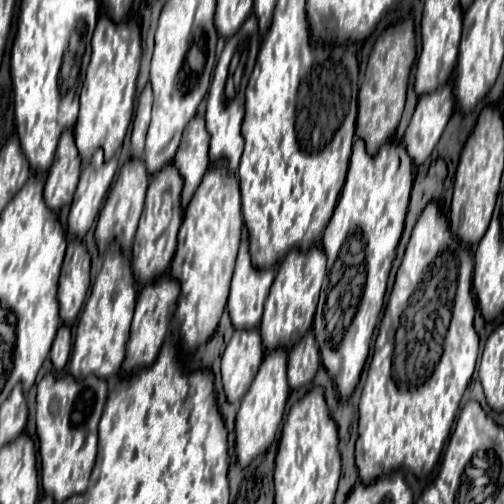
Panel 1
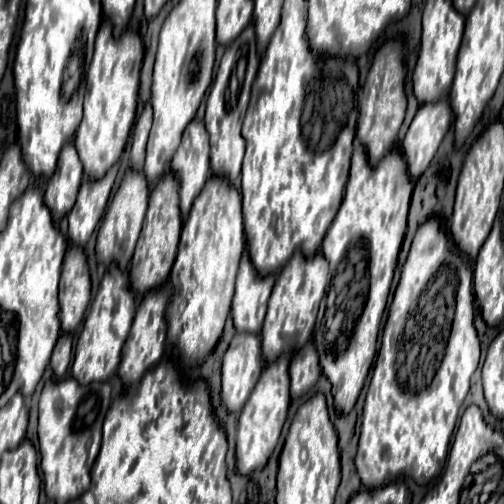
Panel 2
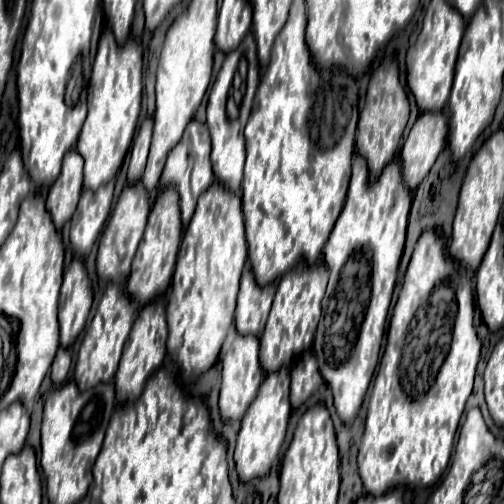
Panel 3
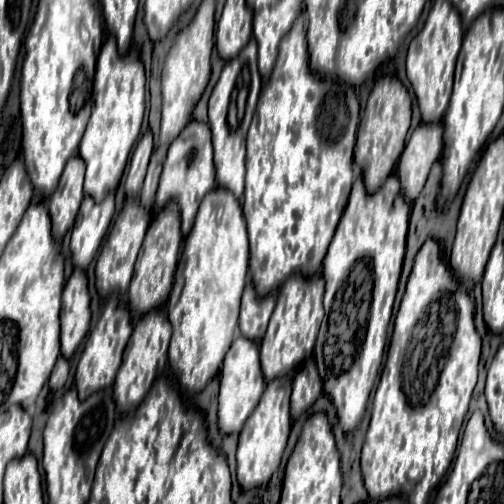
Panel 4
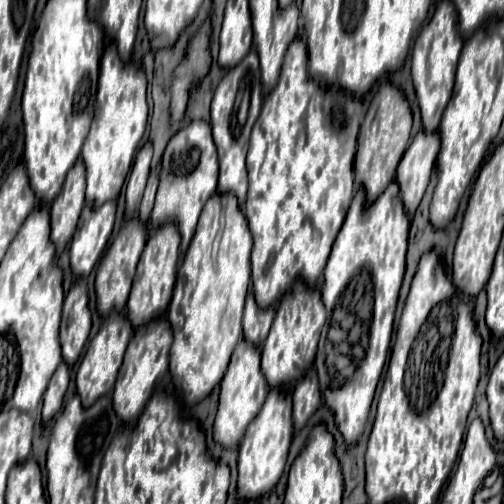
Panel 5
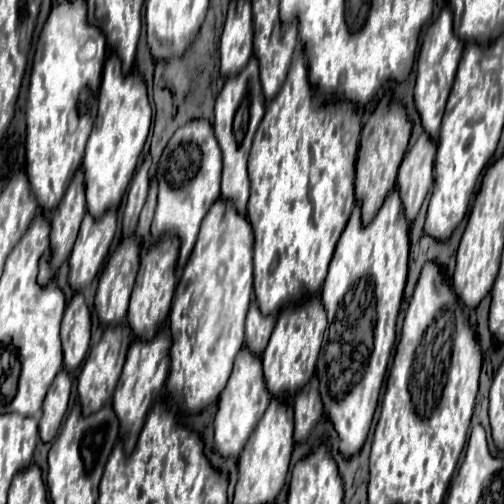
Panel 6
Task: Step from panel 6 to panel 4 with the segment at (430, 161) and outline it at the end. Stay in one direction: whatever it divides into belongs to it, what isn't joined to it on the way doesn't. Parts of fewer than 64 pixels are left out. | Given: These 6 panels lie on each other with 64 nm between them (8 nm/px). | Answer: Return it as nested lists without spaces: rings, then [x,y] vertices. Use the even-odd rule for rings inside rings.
[[[428,122],[420,124],[406,142],[406,148],[398,160],[396,174],[408,200],[414,200],[420,194],[432,164],[440,158],[444,148],[442,134],[444,128],[440,122]]]

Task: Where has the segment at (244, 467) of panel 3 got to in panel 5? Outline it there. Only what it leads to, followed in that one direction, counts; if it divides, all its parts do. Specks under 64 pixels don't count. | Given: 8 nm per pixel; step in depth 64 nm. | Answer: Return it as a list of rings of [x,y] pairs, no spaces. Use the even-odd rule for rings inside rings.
[[[290,386],[272,388],[266,396],[264,406],[256,418],[248,424],[246,434],[238,448],[238,494],[240,498],[256,498],[270,492],[286,464],[290,440],[292,440],[292,398]]]

